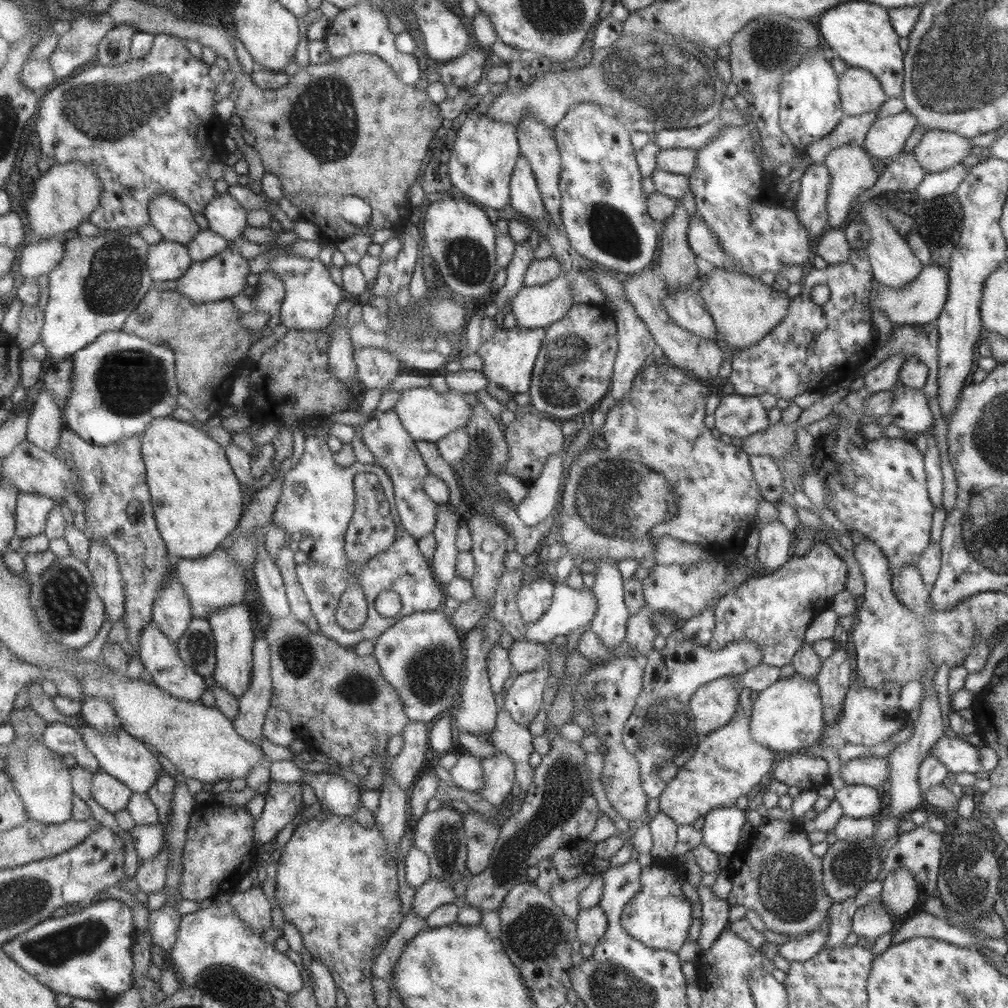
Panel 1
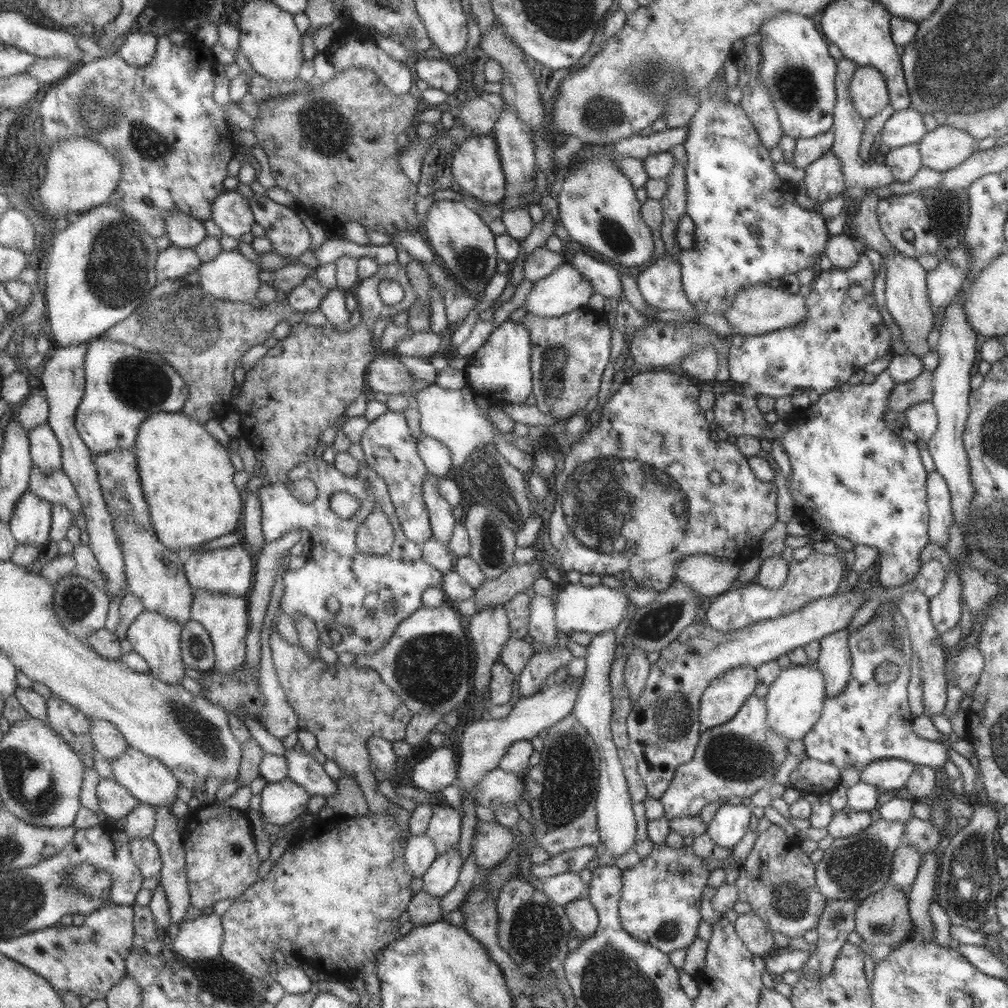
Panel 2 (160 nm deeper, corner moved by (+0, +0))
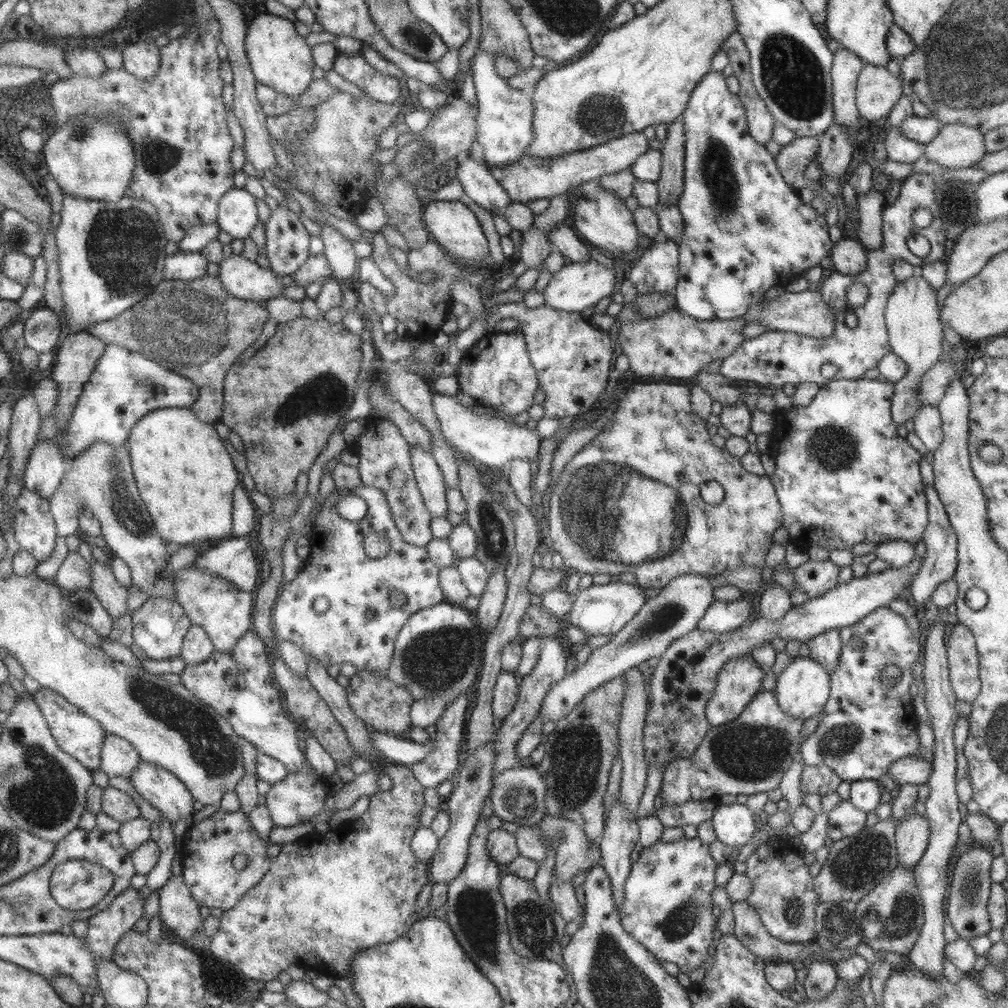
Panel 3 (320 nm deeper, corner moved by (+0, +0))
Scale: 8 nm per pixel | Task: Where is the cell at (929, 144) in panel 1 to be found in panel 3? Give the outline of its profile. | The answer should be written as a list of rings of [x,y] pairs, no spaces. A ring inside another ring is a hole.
[[[961,123],[944,124],[939,127],[939,132],[931,142],[925,144],[924,156],[935,164],[940,164],[948,169],[958,169],[972,166],[977,163],[984,154],[983,135],[973,127]]]

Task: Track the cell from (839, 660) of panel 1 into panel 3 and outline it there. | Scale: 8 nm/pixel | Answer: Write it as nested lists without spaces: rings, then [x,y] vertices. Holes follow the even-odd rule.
[[[835,627],[815,634],[804,643],[808,646],[808,656],[815,662],[819,662],[829,674],[837,668],[838,654],[842,644],[839,631]]]

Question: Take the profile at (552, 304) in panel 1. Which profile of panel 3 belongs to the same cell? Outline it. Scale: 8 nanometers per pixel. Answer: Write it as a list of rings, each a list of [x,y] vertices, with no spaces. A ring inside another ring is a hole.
[[[587,259],[583,262],[572,262],[563,265],[559,271],[552,273],[552,277],[543,289],[545,305],[555,310],[567,312],[581,312],[589,306],[594,306],[601,298],[611,296],[611,291],[615,287],[615,271],[607,266],[601,265],[593,259]]]

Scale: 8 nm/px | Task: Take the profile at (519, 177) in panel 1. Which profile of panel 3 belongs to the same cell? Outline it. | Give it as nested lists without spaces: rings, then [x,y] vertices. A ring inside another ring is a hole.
[[[479,47],[474,53],[470,60],[470,69],[477,101],[477,111],[474,116],[476,141],[482,146],[484,161],[492,165],[504,165],[527,152],[533,136],[532,102],[519,89],[509,86],[506,78],[495,72],[494,54],[485,52]]]

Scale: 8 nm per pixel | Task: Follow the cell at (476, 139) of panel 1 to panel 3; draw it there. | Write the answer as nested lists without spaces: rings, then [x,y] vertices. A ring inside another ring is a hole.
[[[463,155],[456,166],[456,177],[464,194],[487,211],[501,211],[510,203],[508,195],[491,176],[484,161],[475,161],[469,155]]]

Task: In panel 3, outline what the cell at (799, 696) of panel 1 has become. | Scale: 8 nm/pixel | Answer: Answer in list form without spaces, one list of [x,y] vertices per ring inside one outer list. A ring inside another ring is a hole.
[[[793,657],[787,667],[776,676],[773,692],[777,704],[793,719],[801,719],[803,722],[810,716],[816,715],[827,702],[830,691],[830,674],[819,662],[811,657]]]

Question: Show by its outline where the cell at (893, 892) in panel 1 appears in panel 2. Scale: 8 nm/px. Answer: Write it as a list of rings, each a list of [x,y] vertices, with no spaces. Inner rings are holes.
[[[905,842],[899,844],[894,850],[889,883],[907,894],[919,872],[921,858],[915,845]]]

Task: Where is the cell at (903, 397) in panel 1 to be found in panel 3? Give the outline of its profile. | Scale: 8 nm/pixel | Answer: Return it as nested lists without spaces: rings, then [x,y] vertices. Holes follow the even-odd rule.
[[[924,405],[913,418],[913,432],[924,448],[933,453],[943,441],[942,424],[936,406]]]

